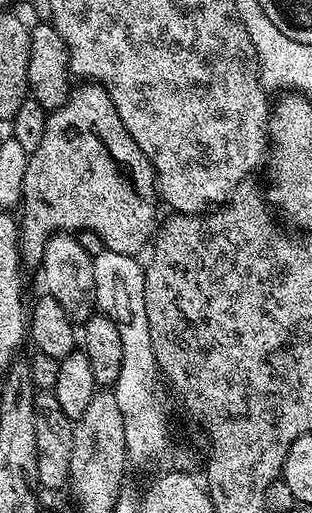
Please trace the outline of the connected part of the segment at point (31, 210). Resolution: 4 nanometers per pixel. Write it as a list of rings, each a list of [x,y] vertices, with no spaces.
[[[92,82],[78,85],[70,91],[69,100],[63,102],[63,106],[46,115],[43,142],[39,142],[29,157],[23,180],[25,217],[19,220],[19,251],[26,269],[36,269],[40,265],[45,244],[56,233],[94,232],[99,234],[108,251],[137,256],[144,248],[146,251],[159,224],[157,175],[147,154],[143,154],[143,150],[135,146],[135,138],[127,134],[127,126],[123,126],[123,118],[119,118],[119,110],[115,110],[115,102],[111,102],[111,94],[107,94],[105,87]]]

